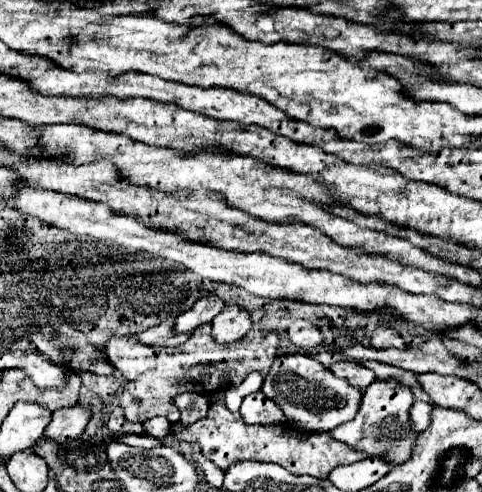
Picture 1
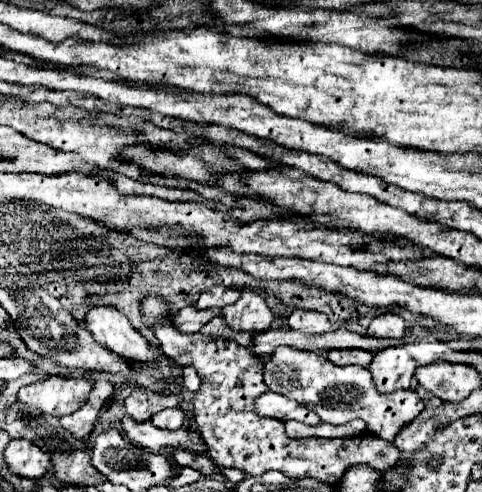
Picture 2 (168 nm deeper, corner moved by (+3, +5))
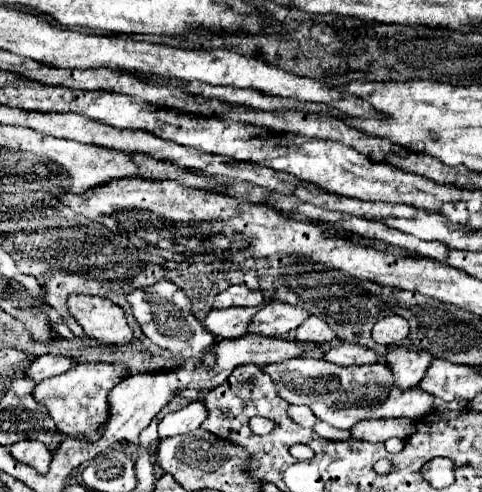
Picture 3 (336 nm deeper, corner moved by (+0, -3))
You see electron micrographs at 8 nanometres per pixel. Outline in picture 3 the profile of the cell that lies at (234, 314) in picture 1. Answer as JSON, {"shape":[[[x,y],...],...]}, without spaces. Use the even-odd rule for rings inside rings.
{"shape":[[[270,302],[256,312],[252,324],[248,326],[248,334],[280,338],[286,336],[290,330],[298,328],[306,316],[308,312],[298,306],[290,306],[284,302]]]}

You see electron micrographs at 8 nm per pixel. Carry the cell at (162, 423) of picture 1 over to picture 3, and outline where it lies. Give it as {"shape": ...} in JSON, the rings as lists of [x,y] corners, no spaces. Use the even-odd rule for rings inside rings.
{"shape":[[[190,402],[186,408],[166,414],[158,424],[158,434],[160,434],[160,438],[170,438],[170,436],[192,432],[192,430],[200,428],[204,418],[206,418],[204,404]]]}

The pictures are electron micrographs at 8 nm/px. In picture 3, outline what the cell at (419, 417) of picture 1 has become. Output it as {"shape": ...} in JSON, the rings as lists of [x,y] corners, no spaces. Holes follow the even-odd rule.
{"shape":[[[292,358],[276,364],[268,364],[262,368],[276,384],[280,398],[288,404],[304,404],[312,408],[318,420],[328,422],[334,428],[350,430],[360,420],[378,420],[378,418],[410,418],[420,420],[428,412],[432,412],[434,396],[422,392],[420,388],[410,388],[400,392],[392,382],[392,372],[384,362],[364,364],[364,366],[336,366],[326,360],[312,358]]]}

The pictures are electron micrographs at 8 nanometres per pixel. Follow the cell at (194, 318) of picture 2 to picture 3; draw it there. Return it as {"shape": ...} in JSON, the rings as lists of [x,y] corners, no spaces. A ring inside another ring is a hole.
{"shape":[[[228,308],[228,310],[212,310],[202,320],[204,328],[220,338],[240,338],[246,334],[248,324],[258,308]]]}

